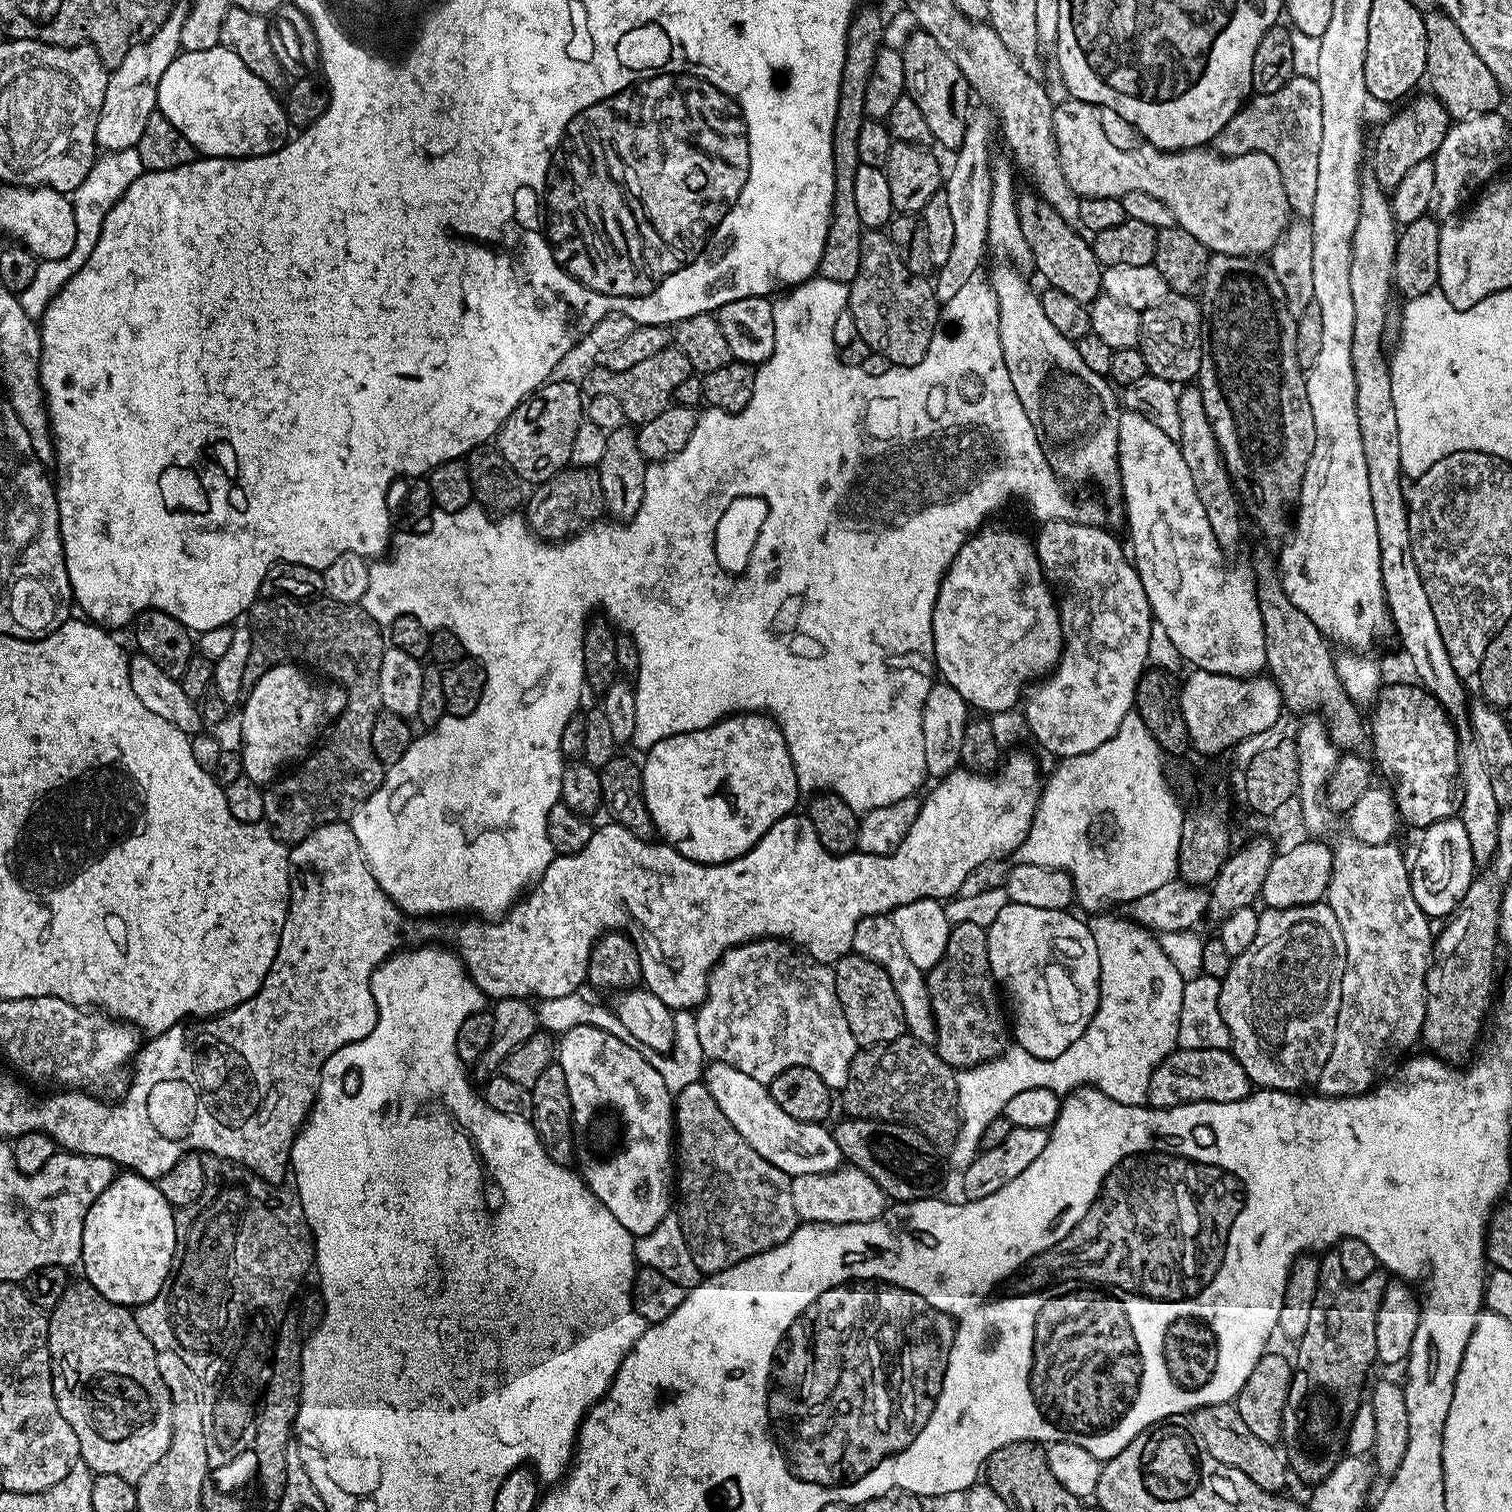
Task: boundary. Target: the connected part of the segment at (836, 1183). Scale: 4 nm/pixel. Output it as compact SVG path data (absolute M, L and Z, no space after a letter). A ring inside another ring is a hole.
M841 1166L834 1172L826 1174L802 1174L792 1177L790 1194L794 1198L794 1210L801 1221L810 1224L853 1224L854 1222L870 1222L885 1215L884 1203L886 1197L883 1190L861 1168Z

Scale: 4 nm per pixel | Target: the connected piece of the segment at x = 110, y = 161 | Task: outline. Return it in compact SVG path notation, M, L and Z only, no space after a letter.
M132 148L124 149L124 156L105 151L92 165L90 174L86 174L82 186L75 188L70 194L76 223L74 250L70 250L70 254L66 254L66 258L61 260L40 260L38 274L34 274L34 282L30 282L28 289L19 293L18 296L27 316L33 318L43 316L46 306L52 301L54 294L58 294L58 290L62 290L62 286L66 286L66 282L70 282L70 278L74 278L74 274L78 274L78 270L82 270L82 266L86 266L86 258L90 258L90 254L94 254L94 250L98 246L98 238L102 234L102 222L109 210L122 198L120 172L128 172L128 176L132 176L132 172L138 172L143 176L145 171L142 164L136 164L136 156L132 156Z

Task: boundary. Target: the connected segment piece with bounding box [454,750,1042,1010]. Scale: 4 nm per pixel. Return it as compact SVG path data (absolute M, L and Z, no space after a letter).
M1012 750L1012 752L1003 757L1002 763L999 767L996 768L994 775L987 774L984 775L978 772L969 772L964 767L957 767L955 772L952 772L948 776L941 776L939 779L935 781L936 784L936 792L932 792L927 797L926 795L923 797L921 806L920 806L920 813L916 815L914 818L914 822L910 826L910 830L908 833L904 835L902 838L902 842L898 846L898 850L894 850L889 854L889 856L867 856L865 852L861 852L859 850L855 852L848 852L845 856L835 856L832 852L828 852L822 846L822 842L818 842L818 834L814 830L814 826L808 821L807 815L800 814L800 816L796 816L797 814L789 814L781 818L778 822L774 822L774 826L770 829L766 835L761 838L761 840L755 844L751 850L746 853L744 856L739 856L737 860L728 860L725 864L699 864L698 862L694 862L690 858L686 858L681 852L676 852L673 848L669 848L667 844L663 842L653 842L652 840L643 840L642 838L638 838L634 834L630 834L630 830L626 830L621 824L615 822L607 822L608 824L604 824L601 828L597 827L595 831L593 831L592 837L590 838L590 842L586 842L586 846L582 846L582 850L578 850L574 854L570 854L569 856L561 856L559 854L553 855L552 861L550 862L550 866L546 866L546 870L543 874L540 875L540 879L536 881L535 884L532 885L530 891L525 895L523 898L516 901L515 904L512 905L511 908L508 909L506 915L503 918L468 918L464 925L461 926L460 929L456 932L456 944L454 943L455 951L458 953L460 960L464 964L464 968L468 971L468 975L471 976L472 980L476 985L480 987L480 991L484 993L485 997L488 998L503 998L505 996L518 996L521 998L533 998L532 996L536 996L535 999L537 1001L541 1000L549 1000L550 998L562 998L566 994L570 994L571 992L579 993L581 991L580 987L585 987L587 978L588 978L588 963L590 962L590 954L592 953L592 945L596 943L596 940L599 936L603 936L606 932L627 932L630 939L634 942L634 946L638 950L638 954L640 955L640 965L642 966L642 974L644 975L643 983L646 985L649 992L653 992L655 996L658 998L662 998L662 1002L667 1008L671 1008L673 1010L692 1010L695 1009L702 1001L708 996L708 975L712 973L712 967L718 963L721 956L724 956L726 953L729 952L731 948L737 948L739 944L746 944L750 940L763 940L765 938L779 938L781 940L786 940L791 942L793 945L799 946L807 955L811 956L813 960L816 961L817 964L826 964L829 966L835 965L836 961L840 959L841 956L847 956L849 953L852 952L852 943L854 942L854 930L858 926L858 922L862 922L862 918L866 918L867 916L883 916L885 914L890 914L894 909L898 906L906 906L906 902L914 902L915 900L939 900L941 902L947 901L947 896L956 896L957 893L960 891L960 887L966 882L966 878L973 872L974 870L978 870L979 868L985 867L989 862L988 859L991 856L1000 856L1003 852L1012 852L1015 853L1021 842L1025 840L1028 836L1028 831L1030 830L1030 826L1034 822L1034 814L1038 810L1038 802L1040 801L1040 794L1042 791L1042 776L1040 780L1040 772L1036 769L1036 760L1034 757L1031 756L1028 752L1016 752L1020 750Z

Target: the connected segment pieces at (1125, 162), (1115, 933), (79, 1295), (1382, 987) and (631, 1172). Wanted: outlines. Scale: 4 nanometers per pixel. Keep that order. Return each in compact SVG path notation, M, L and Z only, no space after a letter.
M1064 98L1061 104L1059 101L1054 107L1054 138L1058 142L1058 158L1062 162L1062 174L1066 176L1066 182L1070 184L1070 190L1074 190L1077 196L1081 198L1086 196L1090 198L1110 198L1111 196L1119 198L1130 194L1134 190L1142 190L1142 194L1154 194L1154 198L1166 202L1166 206L1170 206L1170 210L1174 210L1174 218L1178 227L1182 230L1190 230L1190 234L1194 234L1194 238L1198 238L1198 242L1202 242L1202 246L1206 246L1209 253L1222 256L1268 254L1271 253L1272 247L1278 242L1278 238L1282 238L1282 234L1288 229L1290 223L1290 197L1286 194L1286 186L1282 186L1282 174L1278 170L1274 158L1270 158L1261 152L1247 152L1241 156L1221 156L1219 152L1209 150L1207 147L1185 148L1183 152L1163 152L1161 148L1155 148L1145 136L1141 136L1136 131L1134 126L1130 126L1130 122L1126 122L1114 110L1110 110L1106 106L1087 104L1081 100L1071 98Z
M1097 915L1093 919L1097 920L1090 924L1094 946L1098 946L1100 1001L1094 1018L1086 1026L1084 1033L1053 1060L1039 1060L1024 1048L1009 1046L1003 1054L979 1064L976 1068L962 1068L956 1072L960 1129L946 1160L949 1165L952 1163L957 1168L957 1173L963 1174L970 1162L976 1160L986 1126L990 1126L994 1118L1004 1115L1006 1102L1010 1102L1014 1094L1022 1094L1022 1090L1045 1088L1057 1094L1067 1094L1081 1086L1091 1086L1106 1094L1106 1098L1114 1098L1114 1102L1141 1106L1148 1104L1150 1078L1154 1070L1178 1047L1178 1022L1182 1014L1182 990L1186 976L1180 964L1166 958L1166 952L1162 950L1159 939L1153 933L1127 918L1119 920L1116 916L1104 915Z
M83 1278L73 1279L66 1294L48 1316L48 1349L52 1355L52 1385L58 1410L78 1434L80 1460L96 1476L118 1474L126 1482L137 1484L166 1454L172 1437L172 1399L162 1374L158 1374L157 1350L138 1328L133 1309L111 1304L93 1284Z
M1344 834L1332 848L1332 873L1326 903L1330 910L1334 910L1338 926L1342 926L1346 958L1334 1046L1315 1087L1321 1096L1363 1096L1393 1071L1394 1064L1388 1060L1395 1056L1403 1057L1403 1052L1420 1040L1426 1014L1424 991L1428 965L1434 955L1434 938L1428 925L1430 917L1421 910L1418 902L1414 902L1410 864L1407 859L1404 861L1396 842L1367 844L1358 842L1352 834Z
M574 1026L574 1030L563 1033L558 1040L558 1063L562 1074L566 1074L566 1090L570 1090L574 1132L578 1137L579 1147L580 1144L584 1147L584 1153L581 1156L579 1153L578 1156L578 1172L589 1190L602 1202L602 1206L606 1206L606 1210L610 1210L610 1214L614 1214L614 1218L618 1218L618 1222L622 1222L622 1226L626 1226L633 1237L645 1236L650 1234L650 1230L654 1230L654 1226L658 1226L658 1222L662 1222L662 1218L666 1218L674 1200L674 1093L666 1086L666 1082L662 1082L662 1074L658 1074L658 1070L650 1066L647 1055L635 1043L629 1042L623 1035L620 1037L607 1032L606 1028Z

